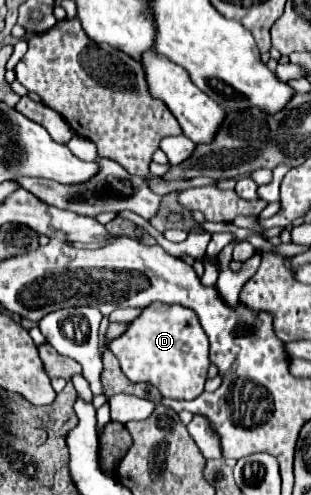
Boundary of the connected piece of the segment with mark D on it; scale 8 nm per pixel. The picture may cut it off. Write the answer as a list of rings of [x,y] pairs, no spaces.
[[[153,302],[127,324],[121,336],[109,340],[107,348],[117,356],[123,374],[131,382],[149,382],[165,398],[193,400],[203,392],[209,368],[209,340],[191,308]]]

